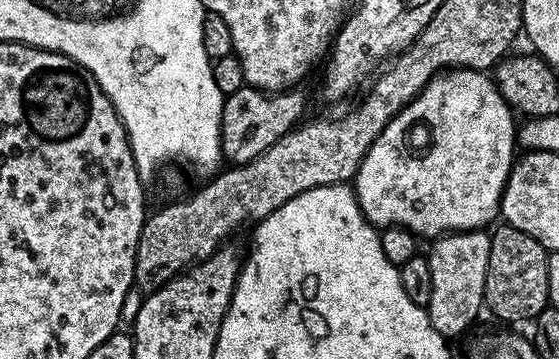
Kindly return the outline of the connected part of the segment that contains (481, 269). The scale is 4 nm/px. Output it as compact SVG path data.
M485 229L480 230L460 230L457 232L451 232L441 235L433 239L432 245L434 246L428 251L428 257L430 260L430 267L432 268L432 300L428 307L428 313L430 315L430 323L436 328L436 332L440 332L448 340L454 340L457 334L462 334L474 321L478 318L478 313L483 313L484 303L486 297L484 296L484 288L486 287L486 273L488 272L488 256L490 255L490 234Z

